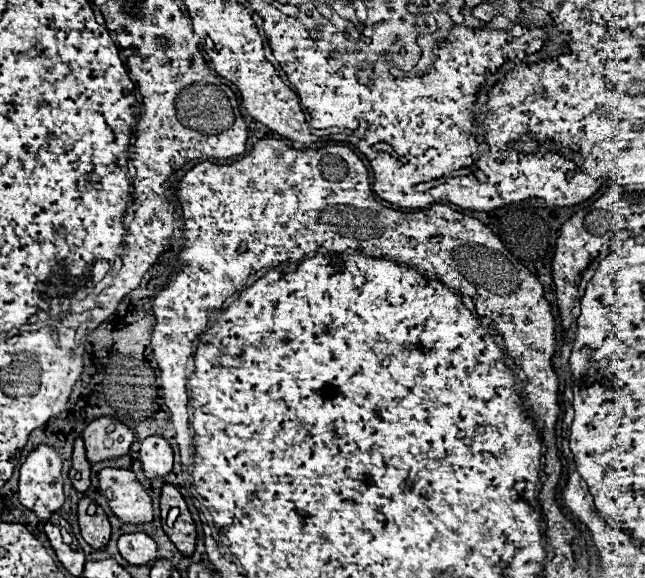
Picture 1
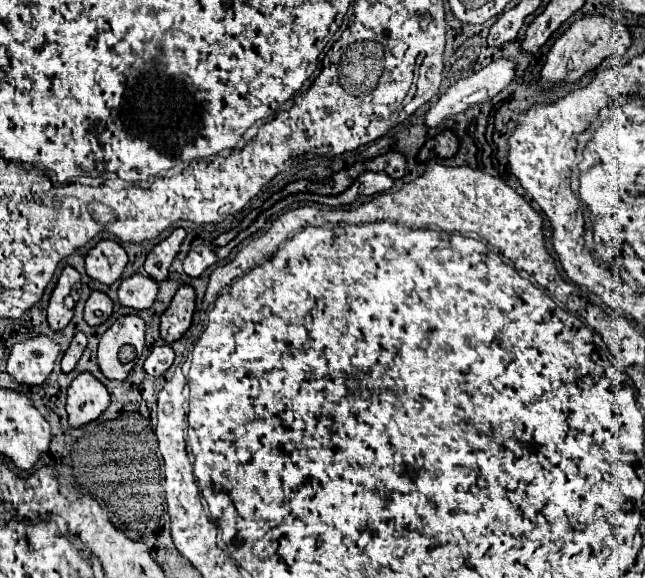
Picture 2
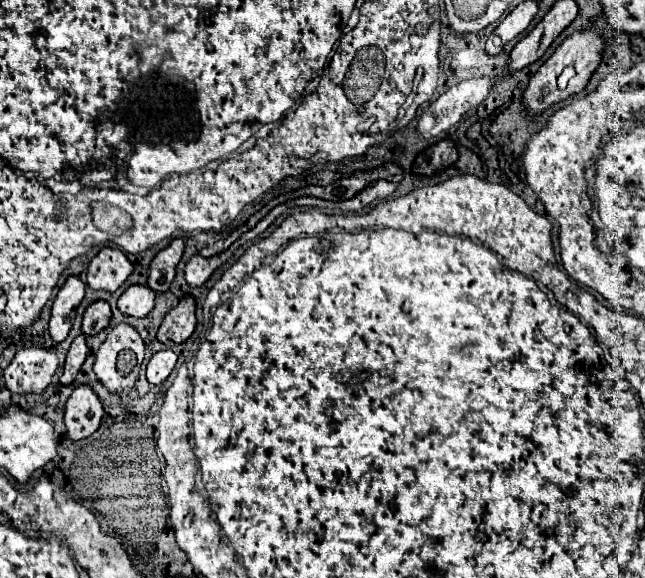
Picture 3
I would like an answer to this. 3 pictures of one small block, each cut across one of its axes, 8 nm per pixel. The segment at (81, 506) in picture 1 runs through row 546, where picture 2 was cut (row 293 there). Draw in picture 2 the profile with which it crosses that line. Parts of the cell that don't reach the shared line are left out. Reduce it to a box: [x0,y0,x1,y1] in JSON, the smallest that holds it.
[84,292,112,326]

